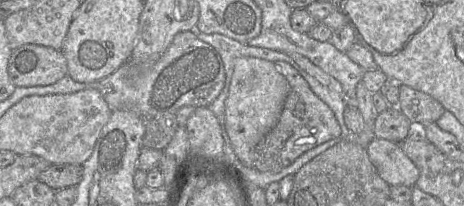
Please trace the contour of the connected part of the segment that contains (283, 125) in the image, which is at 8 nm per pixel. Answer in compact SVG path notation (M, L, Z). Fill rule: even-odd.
M274 62L286 78L290 92L275 127L256 145L254 168L260 172L277 173L293 163L304 152L341 136L342 130L333 111L310 88L304 78L287 62Z

